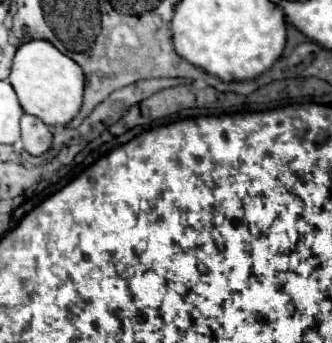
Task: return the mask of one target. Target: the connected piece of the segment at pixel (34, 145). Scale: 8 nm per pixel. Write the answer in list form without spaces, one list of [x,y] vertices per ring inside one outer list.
[[[24,114],[22,116],[22,144],[26,152],[30,152],[32,156],[40,156],[50,148],[52,132],[36,116]]]

